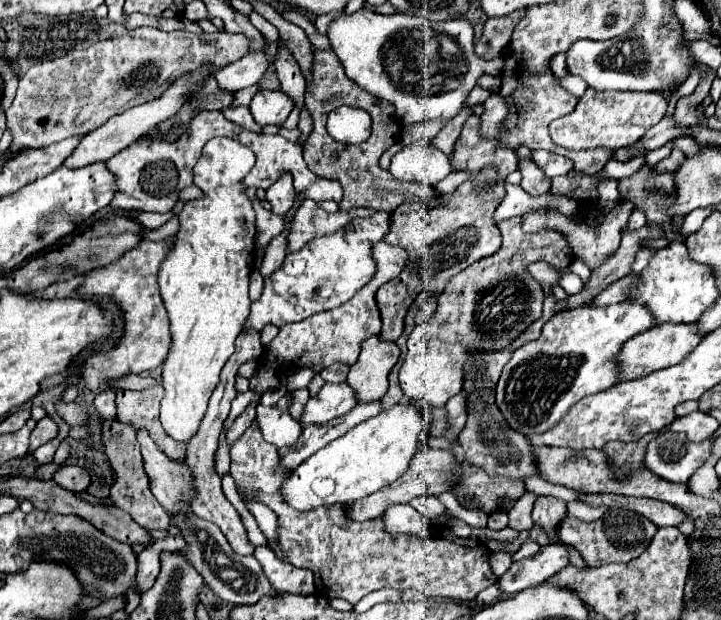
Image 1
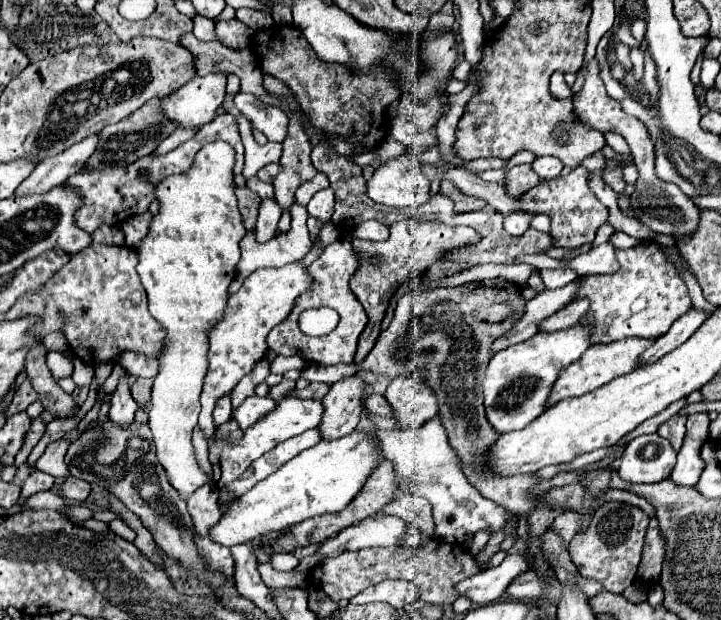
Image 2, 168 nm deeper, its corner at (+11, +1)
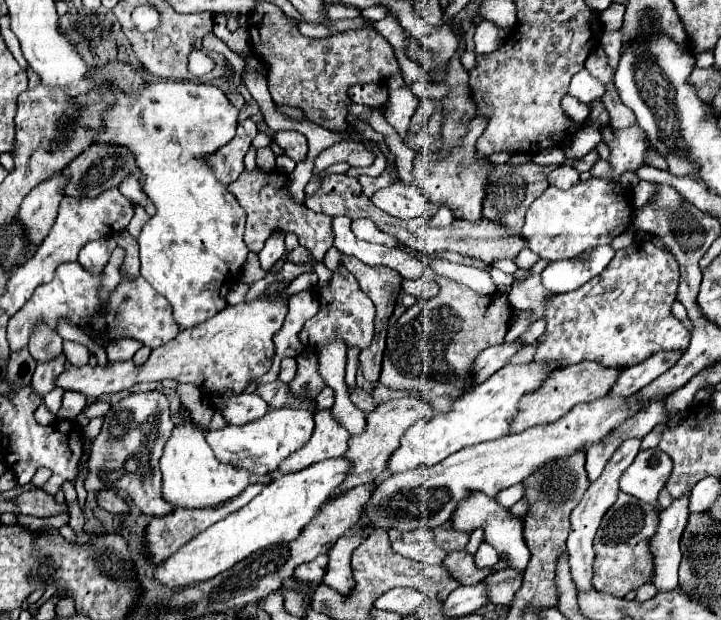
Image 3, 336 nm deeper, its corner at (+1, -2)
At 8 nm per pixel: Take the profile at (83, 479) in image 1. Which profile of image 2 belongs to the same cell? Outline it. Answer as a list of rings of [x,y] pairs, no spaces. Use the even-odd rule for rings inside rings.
[[[68,474],[60,484],[60,494],[72,502],[84,502],[90,494],[90,484]]]

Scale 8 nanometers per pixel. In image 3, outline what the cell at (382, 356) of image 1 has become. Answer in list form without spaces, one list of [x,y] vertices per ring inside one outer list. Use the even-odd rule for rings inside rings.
[[[330,409],[316,411],[314,421],[316,421],[316,427],[310,441],[278,465],[276,469],[278,475],[296,473],[298,469],[306,469],[318,461],[342,457],[346,453],[346,441],[350,439],[350,433],[334,421],[332,411]]]

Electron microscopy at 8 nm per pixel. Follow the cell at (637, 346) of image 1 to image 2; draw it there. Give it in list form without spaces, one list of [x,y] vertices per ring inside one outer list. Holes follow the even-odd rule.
[[[624,338],[624,340],[616,340],[616,342],[608,342],[608,344],[594,344],[590,350],[586,350],[580,360],[576,360],[574,364],[570,364],[568,368],[562,370],[560,378],[556,380],[556,390],[552,390],[552,404],[570,398],[570,396],[582,396],[586,392],[592,392],[600,386],[604,386],[606,382],[624,376],[632,370],[638,368],[640,362],[640,354],[644,350],[648,350],[654,344],[652,338]]]

